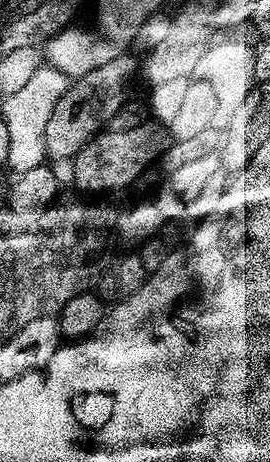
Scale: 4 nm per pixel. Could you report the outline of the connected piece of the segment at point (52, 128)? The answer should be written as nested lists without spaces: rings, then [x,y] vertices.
[[[122,53],[119,57],[105,59],[103,65],[91,67],[86,75],[76,76],[70,82],[65,95],[51,109],[51,117],[47,117],[45,130],[45,153],[50,160],[66,159],[72,161],[77,154],[119,113],[119,109],[127,102],[125,90],[129,87],[129,78],[136,76],[139,63],[129,53]]]

